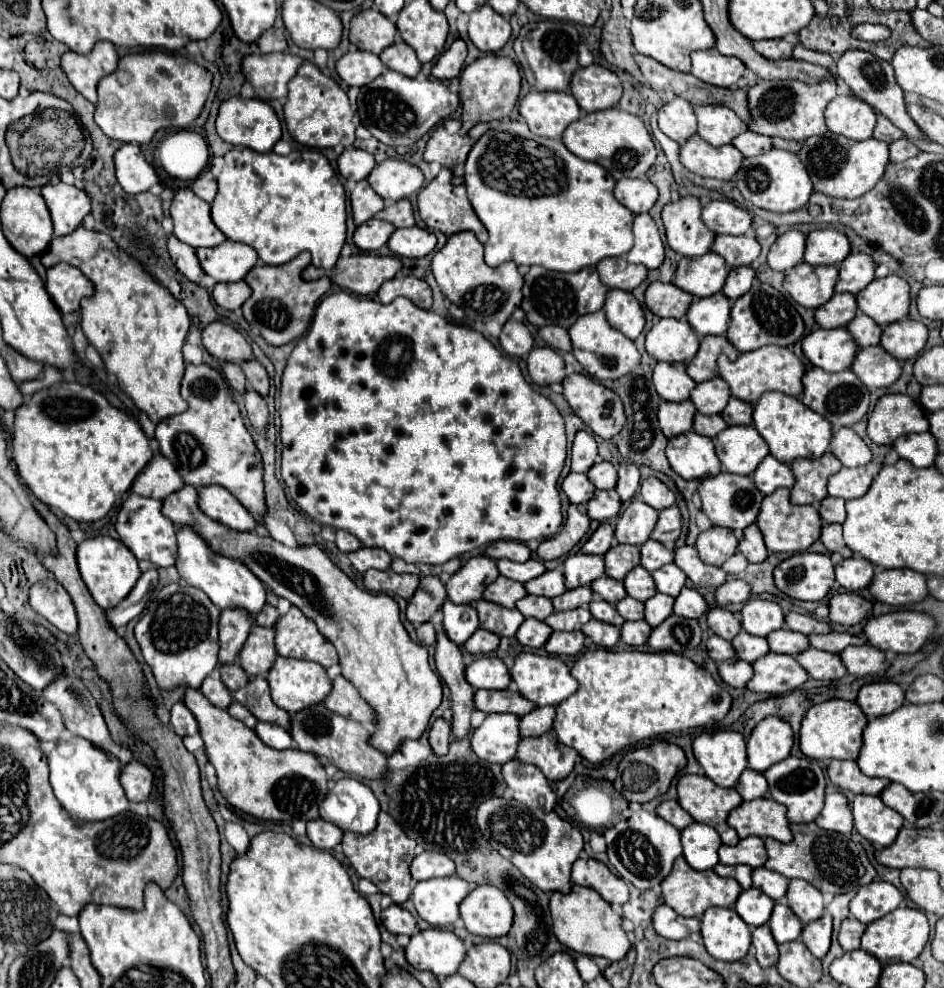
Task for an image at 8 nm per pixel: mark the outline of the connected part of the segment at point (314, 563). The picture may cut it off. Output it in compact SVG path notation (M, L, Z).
M192 485L168 495L162 515L176 527L190 527L202 535L206 545L224 557L238 559L278 597L288 599L306 617L316 621L320 633L336 647L342 675L376 711L376 731L370 743L386 755L406 739L418 739L430 721L430 715L442 701L440 677L428 663L428 651L410 639L400 621L398 603L386 593L358 589L318 545L286 547L270 537L238 533L222 523L214 523L198 507L198 491Z

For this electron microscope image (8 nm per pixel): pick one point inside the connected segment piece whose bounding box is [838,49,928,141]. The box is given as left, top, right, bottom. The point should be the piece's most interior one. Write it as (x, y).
(871, 79)

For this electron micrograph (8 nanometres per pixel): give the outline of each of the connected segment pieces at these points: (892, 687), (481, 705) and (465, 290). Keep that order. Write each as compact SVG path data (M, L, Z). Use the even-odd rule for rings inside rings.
M874 681L860 689L856 703L862 707L868 719L894 713L904 703L904 691L892 681Z
M476 691L474 695L474 707L484 713L514 713L518 717L530 713L536 709L534 703L530 703L526 697L522 697L518 691Z
M460 231L448 237L448 243L440 251L436 251L432 259L432 273L444 297L448 297L454 305L466 311L476 311L466 313L474 321L480 319L486 323L496 319L500 325L504 325L514 313L514 309L520 307L522 275L518 273L516 263L508 261L496 269L488 267L482 257L482 243L476 239L472 231Z

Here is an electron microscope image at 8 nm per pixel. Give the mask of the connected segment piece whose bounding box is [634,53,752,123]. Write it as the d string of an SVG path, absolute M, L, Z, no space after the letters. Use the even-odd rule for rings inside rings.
M636 53L634 59L636 59L636 63L640 65L642 75L646 77L646 81L650 83L650 87L652 87L654 91L660 91L660 93L664 93L664 91L674 93L674 95L678 95L678 97L690 101L692 105L726 105L726 107L730 107L744 123L750 123L750 121L752 121L750 111L748 111L748 95L746 95L744 89L736 89L736 91L734 91L734 89L722 89L722 87L714 87L714 85L710 85L710 83L702 83L700 79L694 79L694 75L690 75L690 73L680 73L680 71L668 69L668 67L660 65L658 61L654 61L654 59L650 59L650 57L644 57L644 55L640 55L640 53Z

